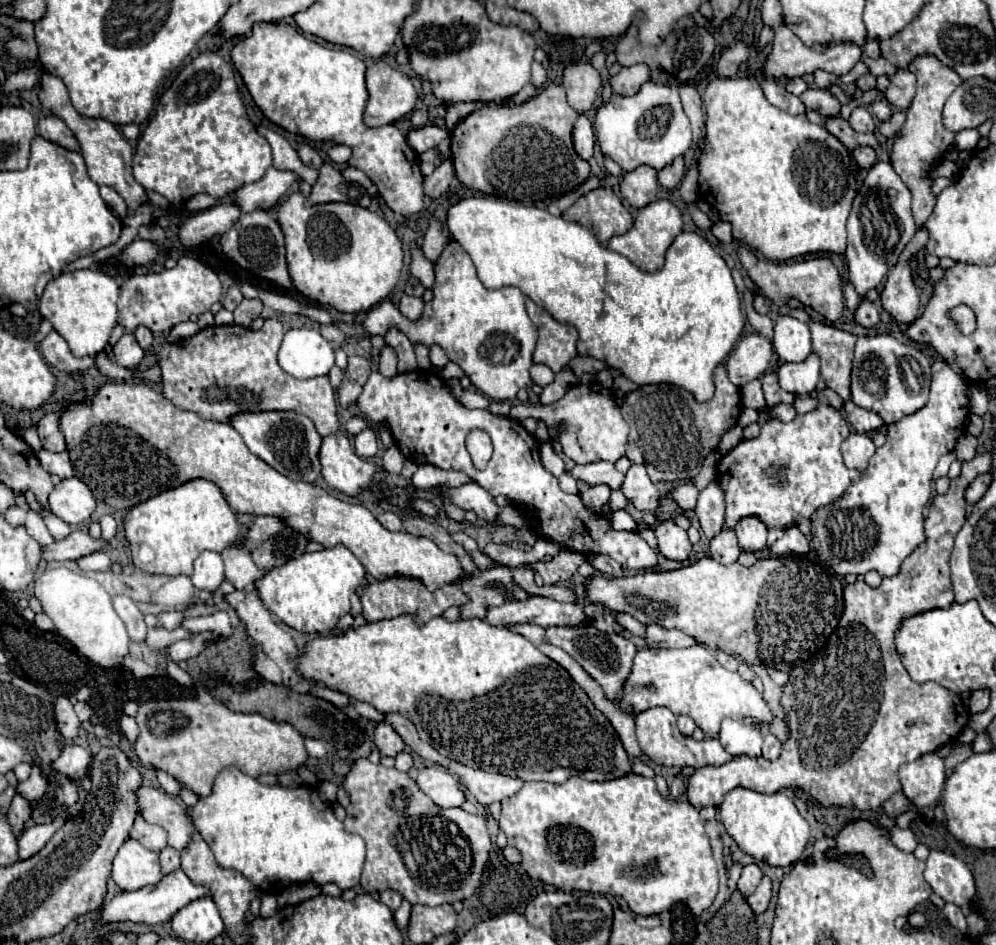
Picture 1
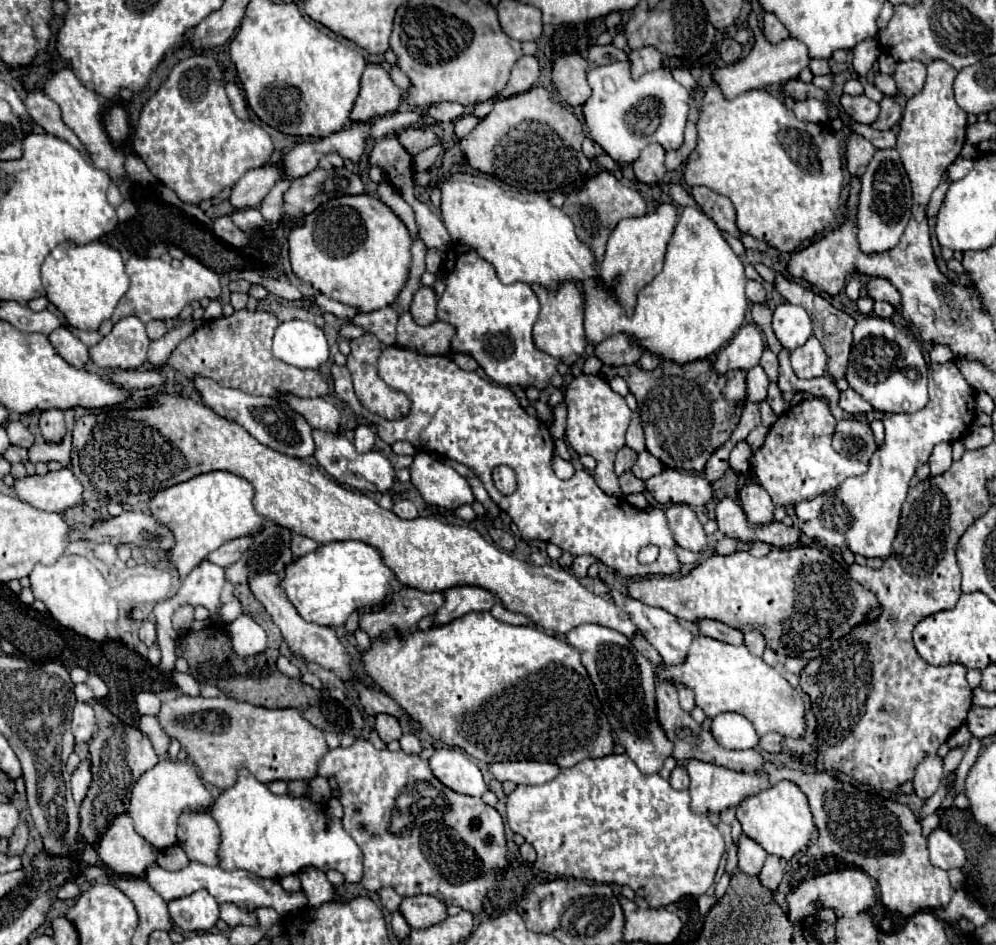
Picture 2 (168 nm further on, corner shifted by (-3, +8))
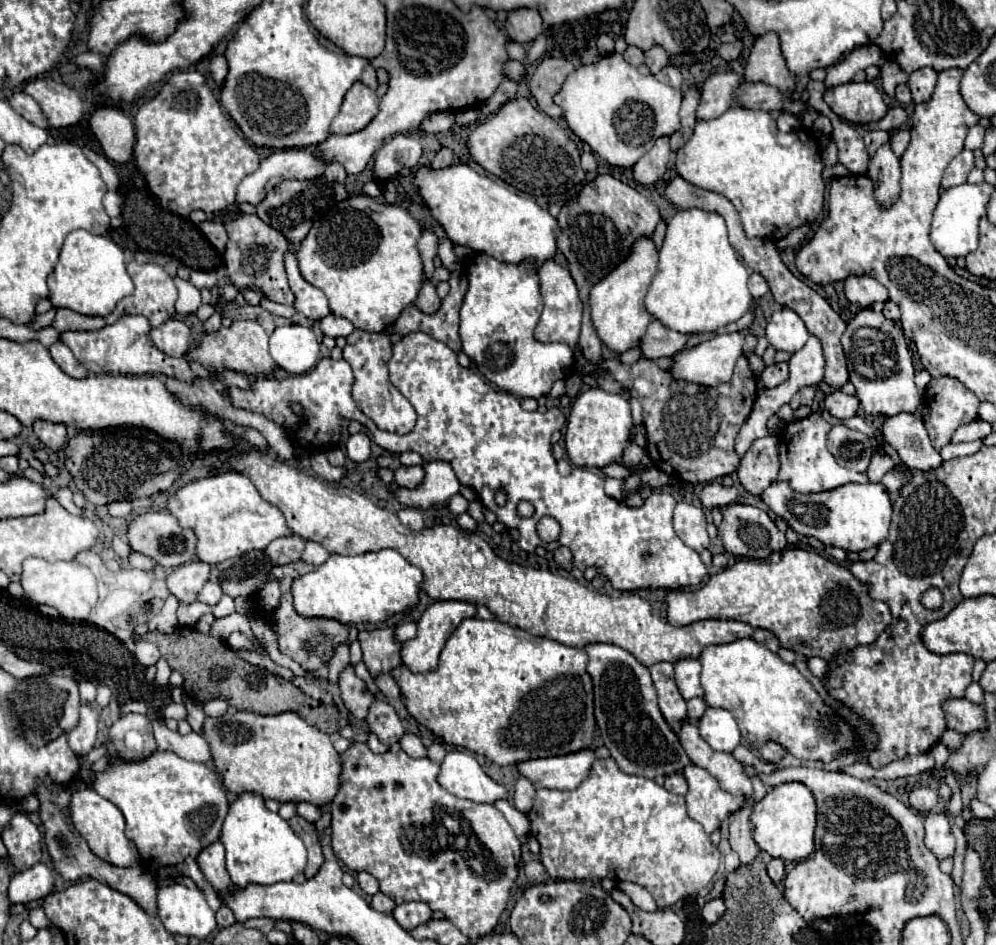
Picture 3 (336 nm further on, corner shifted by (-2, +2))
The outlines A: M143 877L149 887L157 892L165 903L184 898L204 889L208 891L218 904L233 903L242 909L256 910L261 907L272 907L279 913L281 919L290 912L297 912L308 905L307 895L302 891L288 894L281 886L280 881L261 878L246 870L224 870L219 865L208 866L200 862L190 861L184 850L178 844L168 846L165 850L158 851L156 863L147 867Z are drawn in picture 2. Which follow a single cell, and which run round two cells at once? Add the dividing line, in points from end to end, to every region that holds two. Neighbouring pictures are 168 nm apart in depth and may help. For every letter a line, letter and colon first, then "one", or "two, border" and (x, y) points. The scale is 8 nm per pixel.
A: two, border (189, 860), (183, 867), (176, 870), (164, 869), (155, 865)

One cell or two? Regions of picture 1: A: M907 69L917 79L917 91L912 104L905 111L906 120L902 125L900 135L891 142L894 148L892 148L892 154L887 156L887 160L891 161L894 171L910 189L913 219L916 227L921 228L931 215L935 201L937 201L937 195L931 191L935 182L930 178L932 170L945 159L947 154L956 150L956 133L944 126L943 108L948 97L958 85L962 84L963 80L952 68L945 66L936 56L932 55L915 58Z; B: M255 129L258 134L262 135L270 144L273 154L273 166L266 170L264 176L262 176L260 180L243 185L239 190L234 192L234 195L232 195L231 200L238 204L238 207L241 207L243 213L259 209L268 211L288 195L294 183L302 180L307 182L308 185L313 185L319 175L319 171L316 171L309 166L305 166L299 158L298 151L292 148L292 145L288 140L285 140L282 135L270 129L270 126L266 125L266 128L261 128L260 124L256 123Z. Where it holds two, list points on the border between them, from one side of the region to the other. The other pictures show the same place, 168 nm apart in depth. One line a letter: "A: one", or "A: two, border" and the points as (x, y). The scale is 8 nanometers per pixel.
A: one
B: two, border (273, 165), (280, 169), (292, 169), (301, 179)

